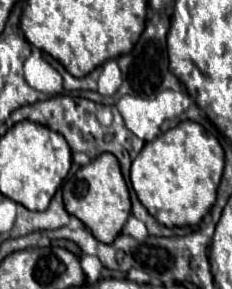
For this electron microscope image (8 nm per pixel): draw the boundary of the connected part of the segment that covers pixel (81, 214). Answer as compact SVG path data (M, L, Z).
M103 153L97 159L93 159L89 165L81 167L75 173L75 179L63 185L63 201L67 213L83 221L85 227L93 233L93 237L103 243L113 243L131 215L129 189L125 185L115 155L111 153Z

